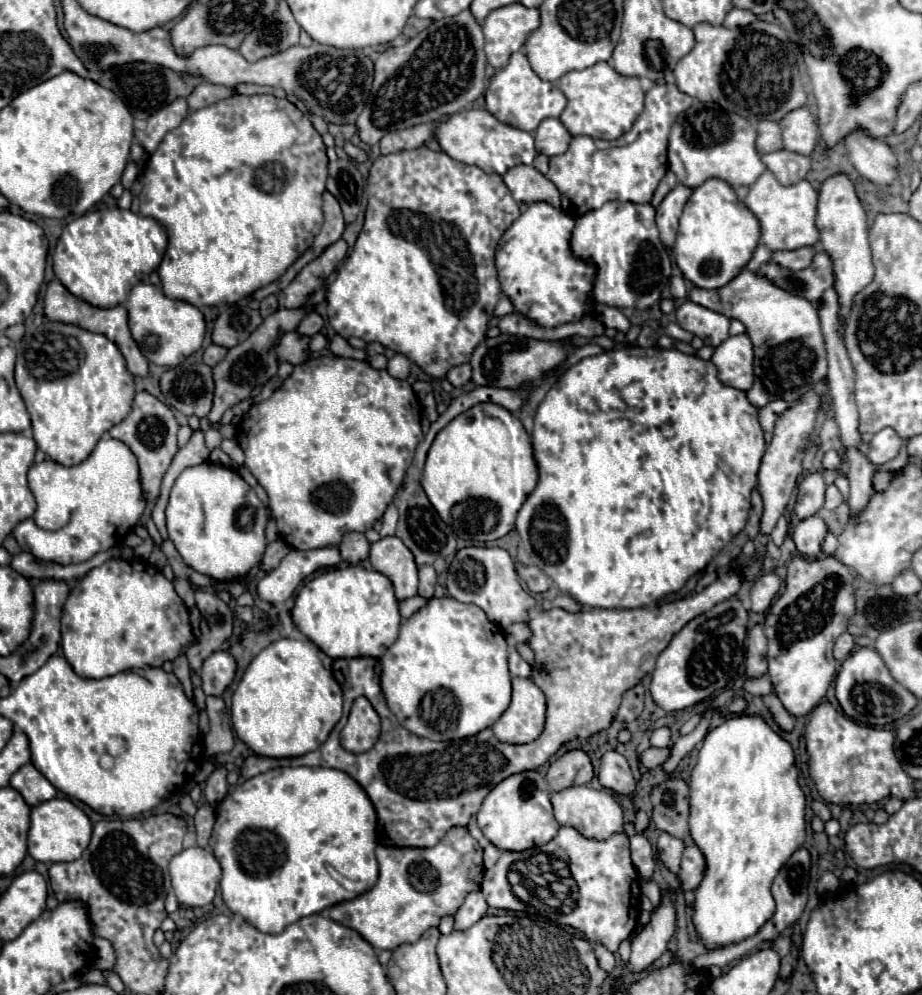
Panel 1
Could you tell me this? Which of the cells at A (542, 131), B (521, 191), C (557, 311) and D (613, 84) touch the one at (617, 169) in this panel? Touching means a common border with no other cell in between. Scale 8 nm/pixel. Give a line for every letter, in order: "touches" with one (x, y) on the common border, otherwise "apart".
A: touches (565, 150)
B: touches (556, 188)
C: touches (567, 214)
D: touches (623, 133)

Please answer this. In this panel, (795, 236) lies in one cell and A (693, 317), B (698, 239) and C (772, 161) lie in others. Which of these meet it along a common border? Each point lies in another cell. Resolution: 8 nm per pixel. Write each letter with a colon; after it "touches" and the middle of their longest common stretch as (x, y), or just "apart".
A: apart
B: touches (756, 218)
C: touches (781, 182)

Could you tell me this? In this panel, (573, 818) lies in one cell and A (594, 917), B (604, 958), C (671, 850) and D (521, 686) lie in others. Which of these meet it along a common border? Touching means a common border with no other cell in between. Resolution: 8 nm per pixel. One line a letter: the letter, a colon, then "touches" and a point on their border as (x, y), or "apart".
A: touches (589, 838)
B: apart
C: apart
D: apart

